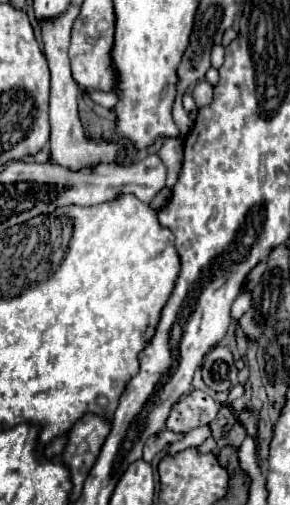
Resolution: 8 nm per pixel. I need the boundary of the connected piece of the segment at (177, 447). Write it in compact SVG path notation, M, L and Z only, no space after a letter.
M209 425L198 427L187 433L183 439L169 445L168 453L174 456L186 448L198 447L210 436L211 429Z

